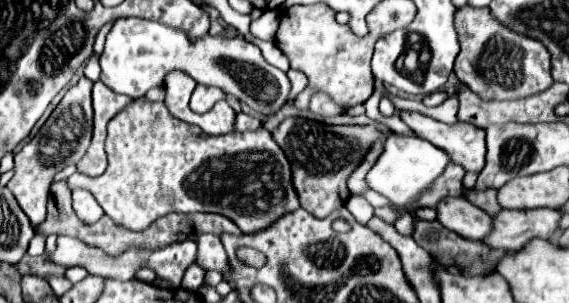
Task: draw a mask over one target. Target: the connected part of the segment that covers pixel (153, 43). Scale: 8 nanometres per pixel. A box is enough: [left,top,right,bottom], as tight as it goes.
[101,18,291,116]

